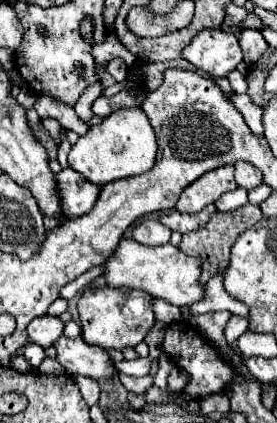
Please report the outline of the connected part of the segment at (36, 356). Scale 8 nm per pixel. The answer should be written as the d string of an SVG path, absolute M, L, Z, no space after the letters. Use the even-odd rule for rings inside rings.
M27 343L27 345L23 347L23 357L27 359L27 363L29 363L31 367L39 367L39 363L41 363L43 357L45 357L45 351L43 351L39 345L35 345L35 343Z

